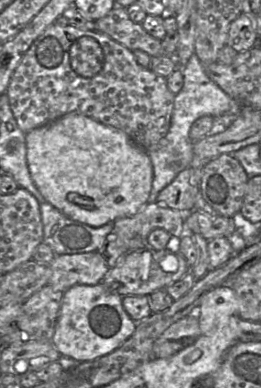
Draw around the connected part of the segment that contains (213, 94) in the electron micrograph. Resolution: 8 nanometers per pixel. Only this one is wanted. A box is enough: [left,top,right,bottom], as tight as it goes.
[147,53,241,203]

